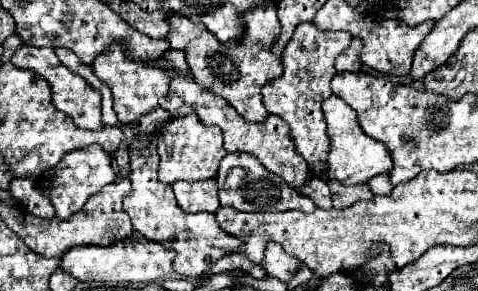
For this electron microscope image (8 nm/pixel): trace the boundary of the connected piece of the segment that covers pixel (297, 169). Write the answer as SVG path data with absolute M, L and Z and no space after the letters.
M179 75L171 81L169 95L161 101L161 107L167 109L171 113L171 117L185 117L189 113L195 113L203 125L219 125L223 129L225 149L229 153L247 151L247 153L255 155L263 163L263 167L267 167L271 173L283 177L285 183L297 191L301 189L301 185L305 185L307 177L311 177L305 159L295 153L295 147L293 147L291 135L289 135L289 125L281 117L269 115L263 123L247 123L243 117L239 117L239 113L231 105L227 105L227 101L223 101L223 97L217 97L215 93L197 85L191 75L187 75L187 77Z

